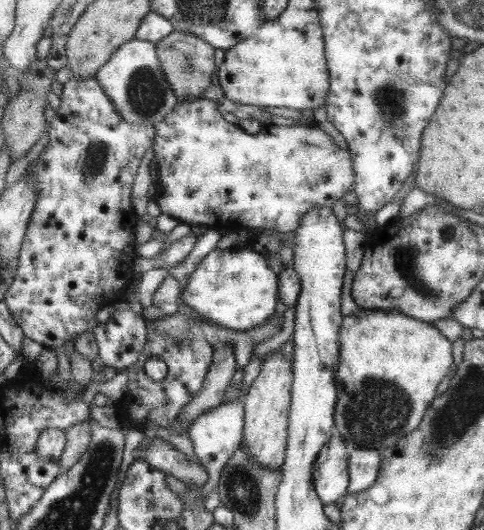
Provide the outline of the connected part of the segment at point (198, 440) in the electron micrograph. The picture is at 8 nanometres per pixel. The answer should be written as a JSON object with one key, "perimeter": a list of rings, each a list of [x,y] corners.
{"perimeter":[[[252,357],[244,367],[243,386],[246,388],[241,392],[241,397],[237,401],[223,403],[218,408],[210,412],[203,413],[189,428],[188,437],[190,438],[195,453],[199,460],[209,472],[209,481],[202,486],[202,498],[206,499],[208,492],[219,488],[221,483],[222,471],[234,453],[237,452],[245,436],[245,396],[249,393],[250,387],[260,374],[264,359]]]}

